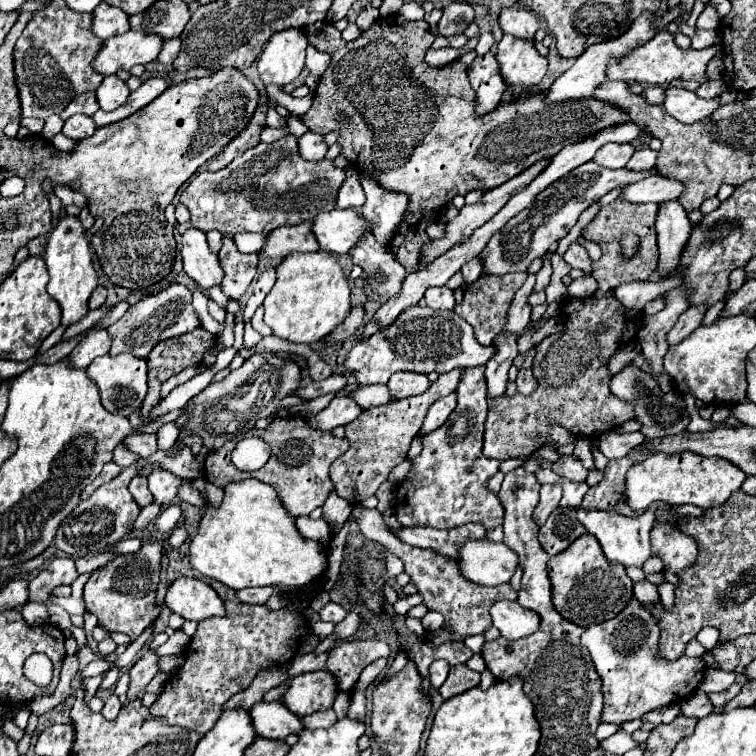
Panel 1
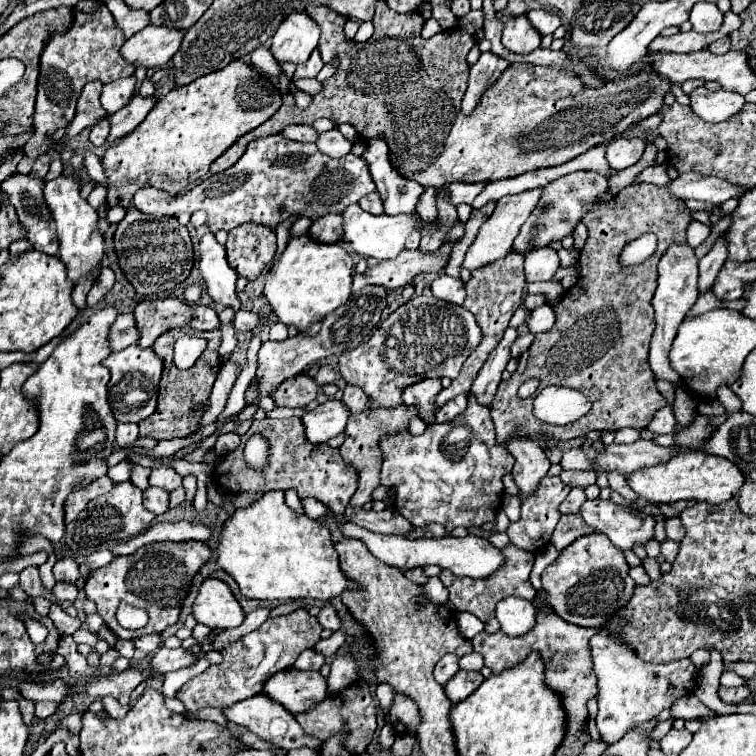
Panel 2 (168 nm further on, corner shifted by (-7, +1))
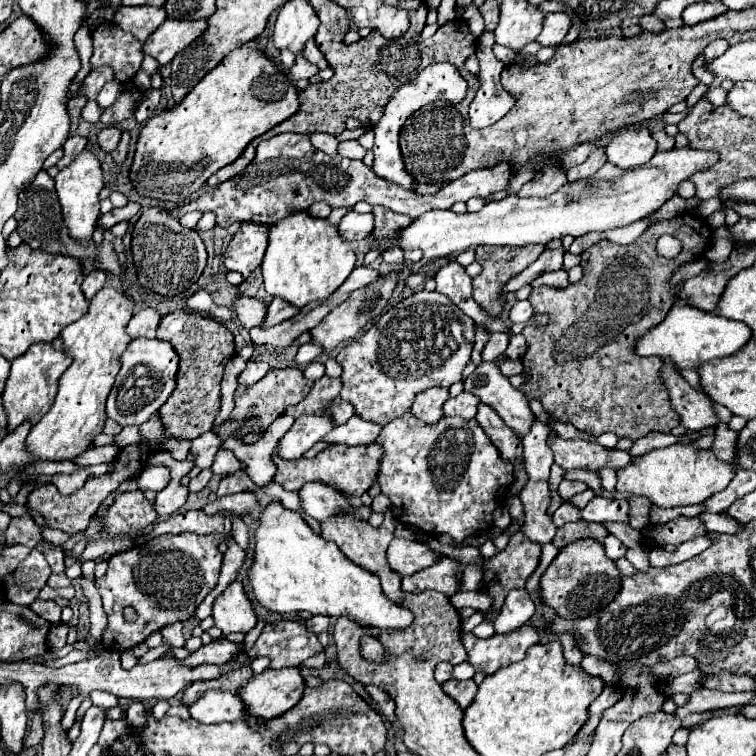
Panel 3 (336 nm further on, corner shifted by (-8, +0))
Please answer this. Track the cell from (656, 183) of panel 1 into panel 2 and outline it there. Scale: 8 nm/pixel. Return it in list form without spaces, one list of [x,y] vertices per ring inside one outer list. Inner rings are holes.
[[[698,173],[678,175],[676,179],[672,179],[666,185],[666,189],[682,201],[696,199],[696,201],[706,201],[706,203],[714,203],[714,205],[720,205],[730,197],[738,199],[742,195],[742,191],[746,191],[742,187],[734,187],[732,183],[726,183],[724,179],[704,177]]]

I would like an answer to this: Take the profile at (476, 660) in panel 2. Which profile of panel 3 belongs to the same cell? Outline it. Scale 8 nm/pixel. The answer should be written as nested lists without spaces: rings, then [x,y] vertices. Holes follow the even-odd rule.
[[[461,662],[453,670],[455,680],[469,680],[469,678],[473,678],[473,674],[475,674],[475,668],[469,662]]]

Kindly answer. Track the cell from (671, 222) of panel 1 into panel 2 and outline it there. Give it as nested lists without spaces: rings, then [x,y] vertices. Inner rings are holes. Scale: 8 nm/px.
[[[674,243],[672,247],[668,247],[662,253],[660,263],[658,263],[658,289],[656,289],[654,299],[652,299],[652,307],[656,311],[656,331],[654,331],[654,337],[652,337],[652,343],[650,343],[648,363],[650,363],[650,369],[654,371],[654,375],[658,379],[666,379],[670,383],[680,381],[680,375],[674,373],[674,369],[668,363],[668,351],[670,351],[672,341],[676,337],[678,325],[684,321],[686,311],[698,299],[698,283],[696,283],[698,273],[696,271],[698,271],[698,259],[694,257],[694,251],[692,251],[690,245]]]

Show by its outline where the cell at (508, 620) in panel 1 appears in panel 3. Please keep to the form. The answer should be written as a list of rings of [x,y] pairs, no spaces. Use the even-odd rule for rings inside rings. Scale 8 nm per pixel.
[[[521,588],[521,590],[511,590],[501,606],[501,612],[499,616],[495,618],[495,632],[497,634],[507,634],[507,632],[513,632],[517,628],[521,628],[523,624],[529,622],[529,618],[533,616],[535,612],[535,606],[533,606],[533,600],[529,598],[527,590]]]

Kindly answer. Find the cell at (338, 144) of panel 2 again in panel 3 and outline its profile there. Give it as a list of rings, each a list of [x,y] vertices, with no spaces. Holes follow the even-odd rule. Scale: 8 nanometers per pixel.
[[[355,140],[341,142],[341,144],[339,144],[339,150],[341,150],[341,156],[345,156],[345,158],[351,160],[362,160],[365,156],[365,152],[367,152],[367,150],[365,150],[359,142],[355,142]]]

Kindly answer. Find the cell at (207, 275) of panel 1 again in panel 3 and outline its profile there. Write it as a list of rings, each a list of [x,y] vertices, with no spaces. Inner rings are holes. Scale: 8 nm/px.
[[[237,298],[233,302],[233,310],[237,312],[237,318],[245,330],[251,330],[265,322],[267,316],[267,304],[257,298]]]

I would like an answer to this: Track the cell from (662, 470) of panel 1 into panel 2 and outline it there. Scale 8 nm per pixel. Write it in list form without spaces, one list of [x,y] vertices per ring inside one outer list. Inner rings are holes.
[[[688,451],[672,457],[668,463],[634,471],[628,479],[628,485],[632,491],[638,493],[640,499],[652,503],[672,503],[686,499],[686,501],[706,501],[712,505],[720,505],[740,491],[740,487],[744,485],[744,475],[728,459],[714,457],[702,451]]]

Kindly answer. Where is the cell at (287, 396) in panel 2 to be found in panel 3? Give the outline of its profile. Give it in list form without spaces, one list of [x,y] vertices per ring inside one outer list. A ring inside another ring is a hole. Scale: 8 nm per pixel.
[[[283,368],[283,370],[271,370],[265,374],[265,378],[261,378],[257,384],[253,386],[239,386],[235,390],[235,408],[229,416],[229,420],[225,420],[217,432],[217,436],[225,442],[231,436],[245,436],[249,432],[265,432],[269,428],[269,424],[279,418],[289,406],[299,404],[311,390],[313,382],[307,380],[303,376],[303,372],[299,368]],[[257,418],[257,422],[253,426],[247,426],[245,422]]]

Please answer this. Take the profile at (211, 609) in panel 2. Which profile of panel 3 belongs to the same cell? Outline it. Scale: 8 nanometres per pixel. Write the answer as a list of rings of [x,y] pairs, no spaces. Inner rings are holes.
[[[231,582],[225,588],[225,592],[215,600],[213,618],[215,618],[215,626],[221,628],[223,634],[229,632],[247,634],[257,624],[257,614],[241,582]]]

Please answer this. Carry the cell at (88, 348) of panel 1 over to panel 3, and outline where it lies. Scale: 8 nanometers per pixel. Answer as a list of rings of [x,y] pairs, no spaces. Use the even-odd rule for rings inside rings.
[[[145,308],[131,318],[131,322],[127,324],[127,334],[131,338],[139,338],[139,336],[155,338],[159,322],[161,322],[161,316],[153,308]]]

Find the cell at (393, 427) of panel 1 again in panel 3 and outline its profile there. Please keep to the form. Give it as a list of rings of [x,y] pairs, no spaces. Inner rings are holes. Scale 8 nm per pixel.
[[[529,244],[529,246],[521,246],[521,248],[499,248],[499,246],[477,246],[475,254],[477,254],[477,262],[483,266],[483,272],[473,278],[473,296],[475,300],[493,316],[499,316],[499,312],[503,310],[503,296],[499,296],[499,288],[503,288],[503,284],[507,280],[511,280],[511,276],[519,274],[523,268],[527,268],[529,264],[533,264],[535,258],[541,256],[541,252],[545,250],[545,244]]]

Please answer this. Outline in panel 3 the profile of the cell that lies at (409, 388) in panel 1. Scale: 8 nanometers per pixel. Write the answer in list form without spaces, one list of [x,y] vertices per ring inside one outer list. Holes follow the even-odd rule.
[[[429,388],[415,398],[411,412],[423,422],[429,422],[429,424],[439,422],[443,418],[443,404],[447,398],[449,398],[447,388]]]

